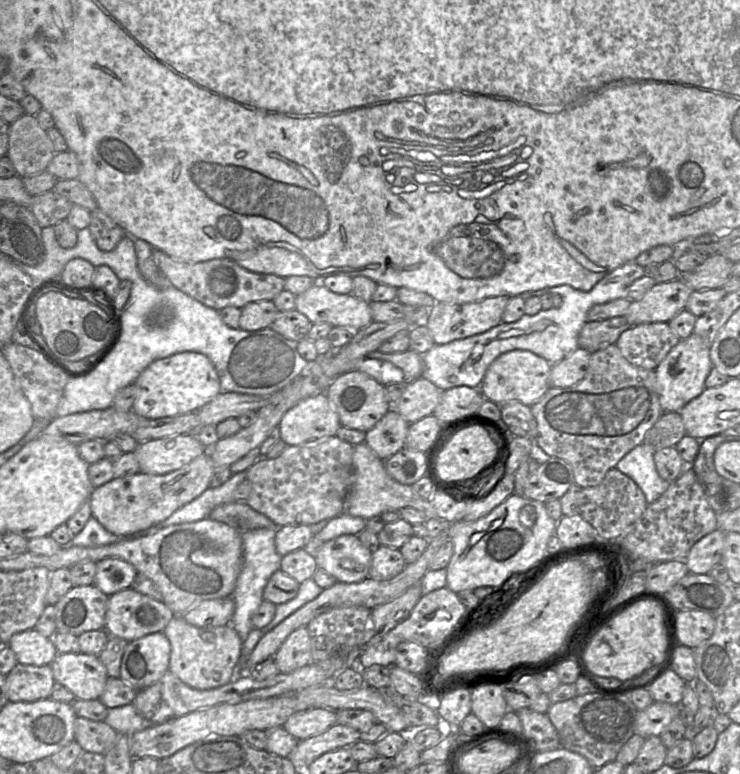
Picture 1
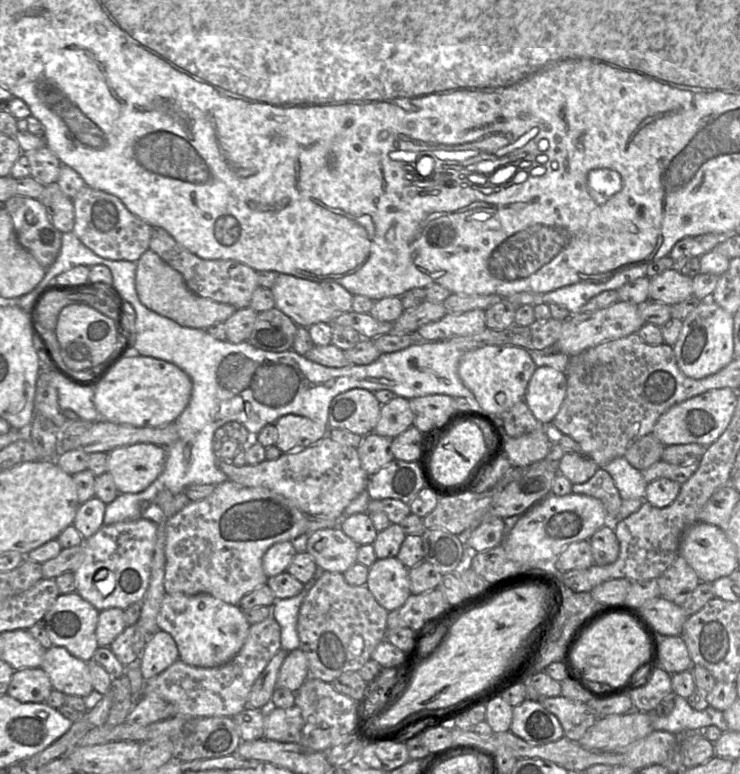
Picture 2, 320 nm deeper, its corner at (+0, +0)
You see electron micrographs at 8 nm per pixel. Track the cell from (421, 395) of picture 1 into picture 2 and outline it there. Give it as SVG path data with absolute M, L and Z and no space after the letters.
M395 396L382 404L380 418L374 429L378 435L393 439L413 425L414 414L410 400Z

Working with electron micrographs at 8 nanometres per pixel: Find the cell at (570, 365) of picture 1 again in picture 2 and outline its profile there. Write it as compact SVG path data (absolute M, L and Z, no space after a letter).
M550 366L536 367L524 396L534 417L543 424L552 423L567 391L567 376Z

